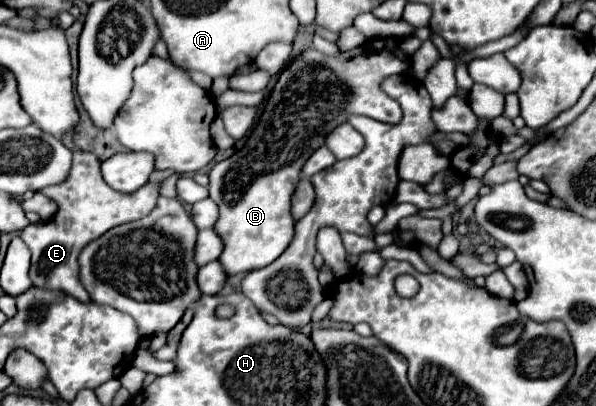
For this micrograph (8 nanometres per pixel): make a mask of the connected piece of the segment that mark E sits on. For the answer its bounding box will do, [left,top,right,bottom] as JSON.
[21,132,159,302]

